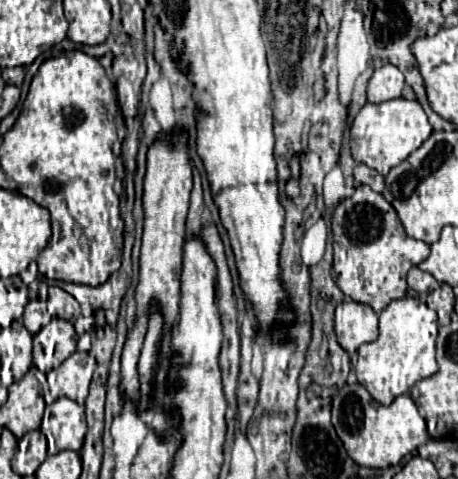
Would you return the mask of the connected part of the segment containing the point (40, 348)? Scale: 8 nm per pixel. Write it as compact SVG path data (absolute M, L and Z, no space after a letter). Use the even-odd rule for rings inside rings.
M52 318L52 322L34 336L34 366L42 373L58 368L70 354L76 352L76 340L78 334L70 322Z

